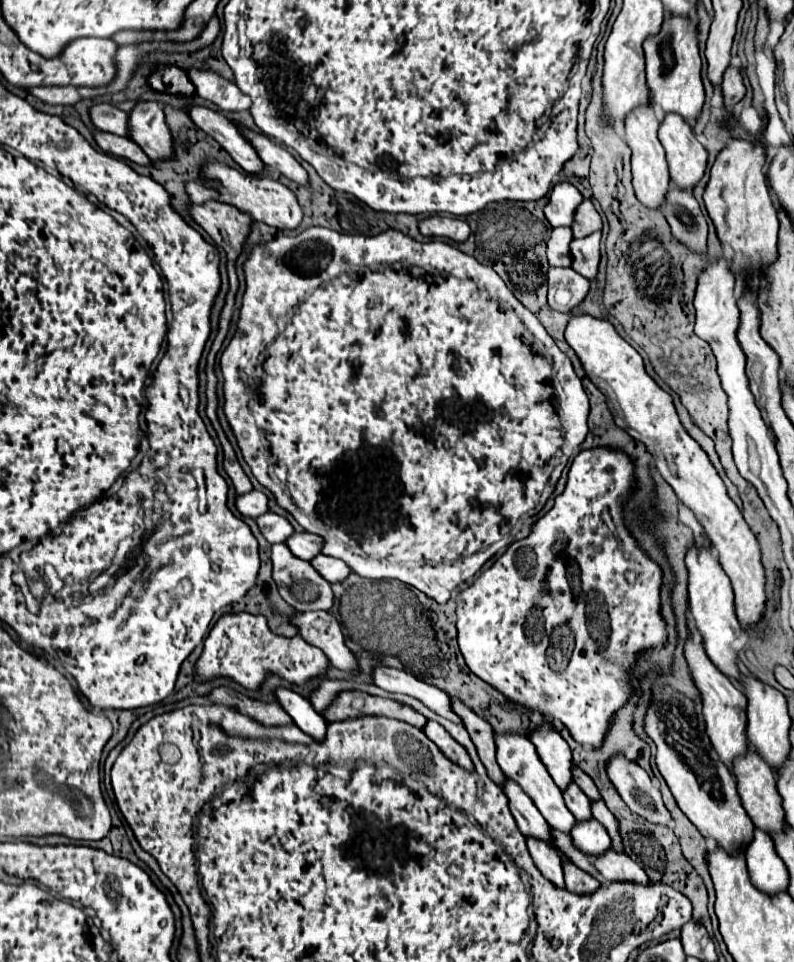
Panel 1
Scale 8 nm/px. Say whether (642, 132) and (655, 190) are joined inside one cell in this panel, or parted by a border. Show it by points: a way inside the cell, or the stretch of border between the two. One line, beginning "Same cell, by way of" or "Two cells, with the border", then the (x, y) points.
Same cell, by way of (652, 161)

